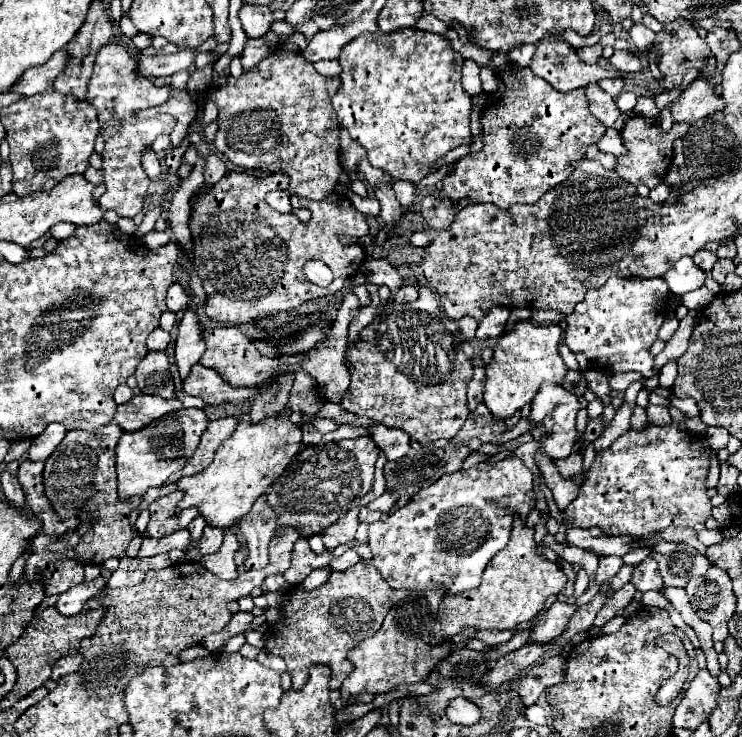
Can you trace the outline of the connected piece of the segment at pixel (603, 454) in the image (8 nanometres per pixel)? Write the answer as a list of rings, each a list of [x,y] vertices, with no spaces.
[[[675,422],[665,428],[627,430],[607,450],[597,452],[585,472],[579,496],[563,512],[565,524],[579,528],[599,526],[609,536],[647,536],[669,526],[693,528],[711,514],[705,486],[707,468],[709,456],[703,454],[703,446]]]

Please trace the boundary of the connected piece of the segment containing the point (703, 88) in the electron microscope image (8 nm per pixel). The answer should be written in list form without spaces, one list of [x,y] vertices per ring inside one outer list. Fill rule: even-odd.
[[[705,80],[691,82],[671,104],[671,114],[675,122],[693,124],[713,112],[721,110],[721,98],[715,94],[713,86]]]

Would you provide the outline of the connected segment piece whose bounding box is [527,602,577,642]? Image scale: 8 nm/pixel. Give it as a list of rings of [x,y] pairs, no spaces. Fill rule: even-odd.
[[[555,602],[529,630],[529,640],[527,642],[549,642],[561,628],[565,628],[565,620],[575,612],[577,608],[573,604],[565,602]]]

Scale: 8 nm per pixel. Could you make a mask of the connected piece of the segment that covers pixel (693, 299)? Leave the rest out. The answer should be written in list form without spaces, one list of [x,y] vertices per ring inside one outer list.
[[[701,286],[701,288],[697,288],[697,290],[693,290],[693,292],[687,292],[683,298],[681,298],[681,302],[687,306],[687,308],[691,308],[691,310],[697,310],[697,308],[703,308],[703,306],[707,306],[709,302],[711,302],[711,292],[705,288],[705,286]]]

